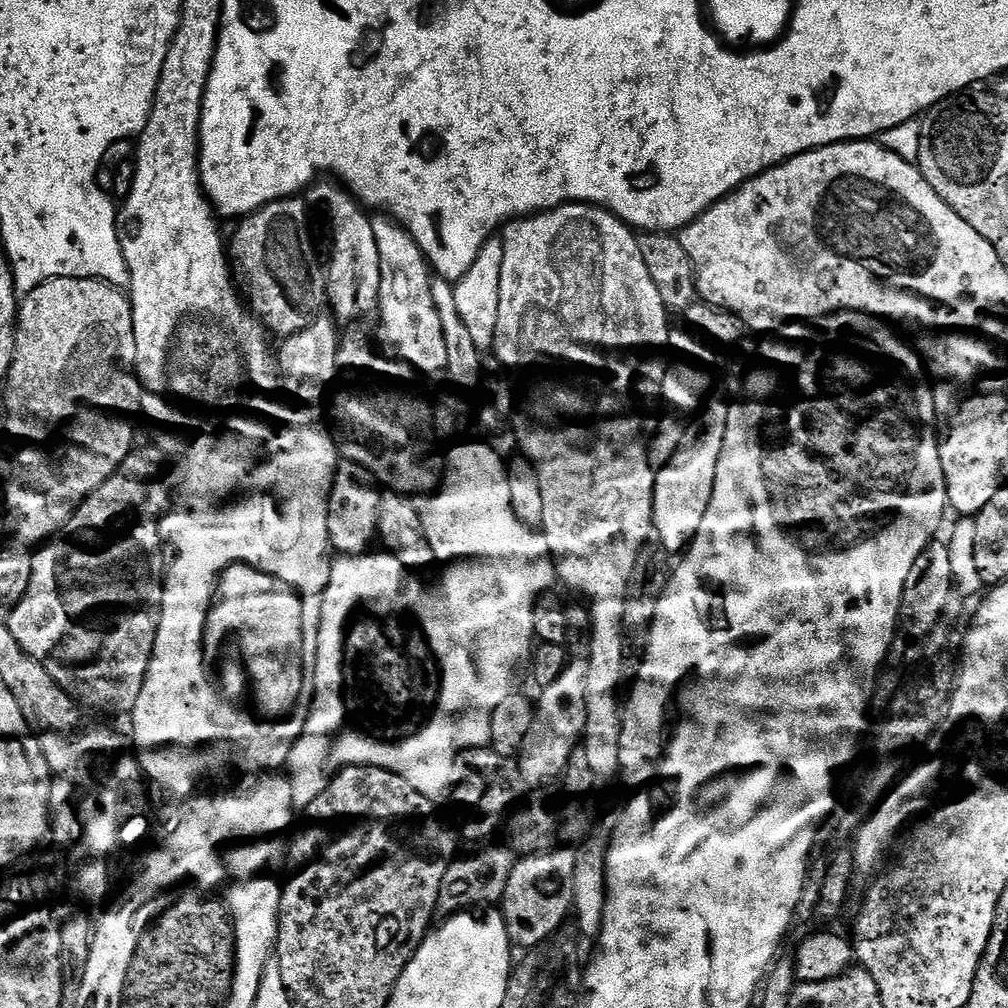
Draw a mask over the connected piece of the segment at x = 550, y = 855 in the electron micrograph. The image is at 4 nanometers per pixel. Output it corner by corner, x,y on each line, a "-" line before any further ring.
559,847
520,856
510,874
510,882
506,882
502,911
509,941
517,949
536,948
548,939
549,943
565,927
564,919
573,915
576,853
571,847

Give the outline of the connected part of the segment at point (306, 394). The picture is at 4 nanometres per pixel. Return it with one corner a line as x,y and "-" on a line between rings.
317,315
315,320
309,321
300,331
287,337
281,343
284,345
278,348
282,388
285,393
288,391
293,396
291,397
293,401
304,406
318,403
324,396
324,390
331,386
332,379
338,375
336,355
341,333
338,328
336,332
336,327
338,327
337,321
331,315

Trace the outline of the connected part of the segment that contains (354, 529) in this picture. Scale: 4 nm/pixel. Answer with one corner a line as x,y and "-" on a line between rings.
341,459
336,465
336,477
328,495
328,542
333,553
340,556
363,556
378,540
378,520
382,492
372,476
362,466

